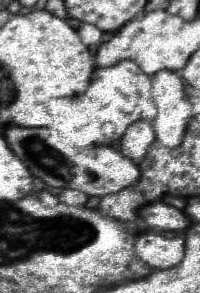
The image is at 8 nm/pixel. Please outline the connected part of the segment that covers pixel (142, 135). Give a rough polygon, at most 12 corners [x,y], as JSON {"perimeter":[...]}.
{"perimeter":[[135,121],[121,137],[121,153],[141,163],[155,131]]}

